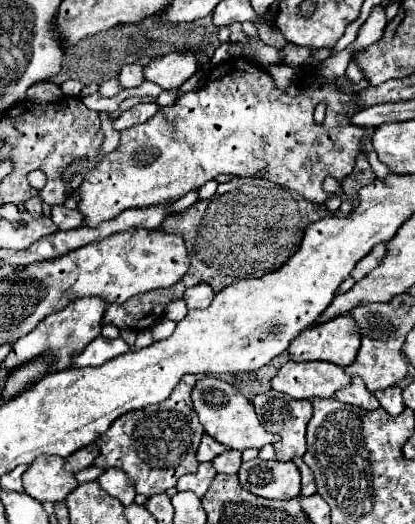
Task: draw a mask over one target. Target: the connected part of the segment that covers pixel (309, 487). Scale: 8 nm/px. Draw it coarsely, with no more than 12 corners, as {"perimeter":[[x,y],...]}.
{"perimeter":[[301,457],[293,463],[301,471],[301,495],[315,495],[315,481]]}

